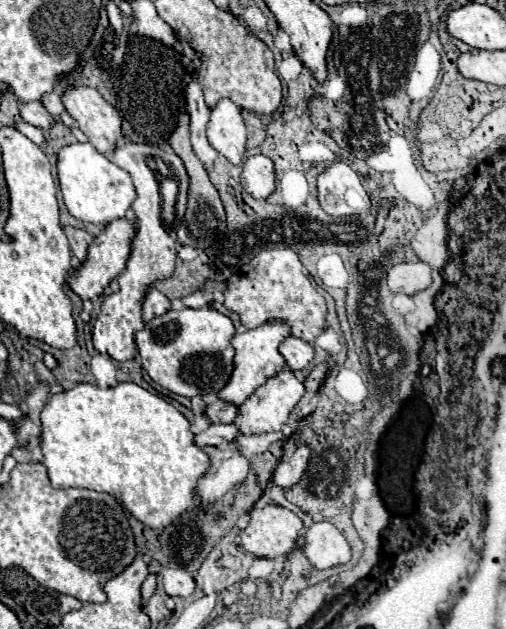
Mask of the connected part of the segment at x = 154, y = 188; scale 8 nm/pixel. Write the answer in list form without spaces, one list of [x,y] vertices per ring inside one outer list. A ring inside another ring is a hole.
[[[120,141],[116,145],[116,151],[112,151],[112,163],[128,171],[134,179],[136,187],[136,201],[132,203],[132,213],[134,213],[134,223],[136,223],[136,235],[132,239],[132,253],[126,263],[126,269],[118,275],[120,291],[112,293],[104,299],[100,315],[94,321],[92,327],[92,343],[94,349],[100,353],[108,353],[114,361],[128,361],[136,357],[136,345],[134,345],[134,333],[144,327],[142,315],[140,315],[140,303],[150,287],[152,281],[170,277],[174,271],[174,261],[176,261],[176,225],[172,229],[166,229],[162,225],[160,217],[160,181],[156,169],[152,169],[150,161],[152,159],[162,159],[164,163],[170,165],[172,177],[178,181],[178,201],[176,201],[176,225],[184,217],[186,209],[186,191],[188,191],[188,175],[184,171],[184,165],[180,157],[170,149],[170,147],[154,147],[146,143],[132,143],[132,141]]]

